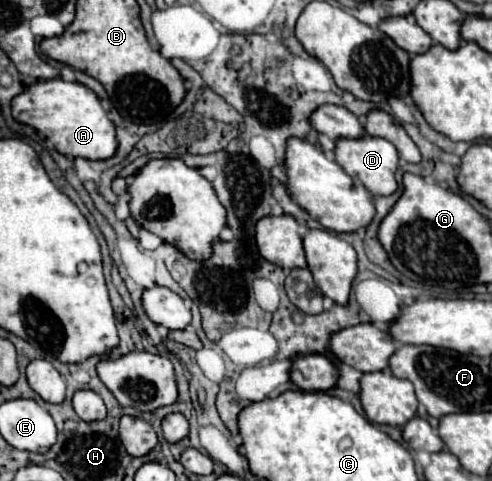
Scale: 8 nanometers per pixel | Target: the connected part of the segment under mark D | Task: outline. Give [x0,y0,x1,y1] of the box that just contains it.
[334,137,398,195]

